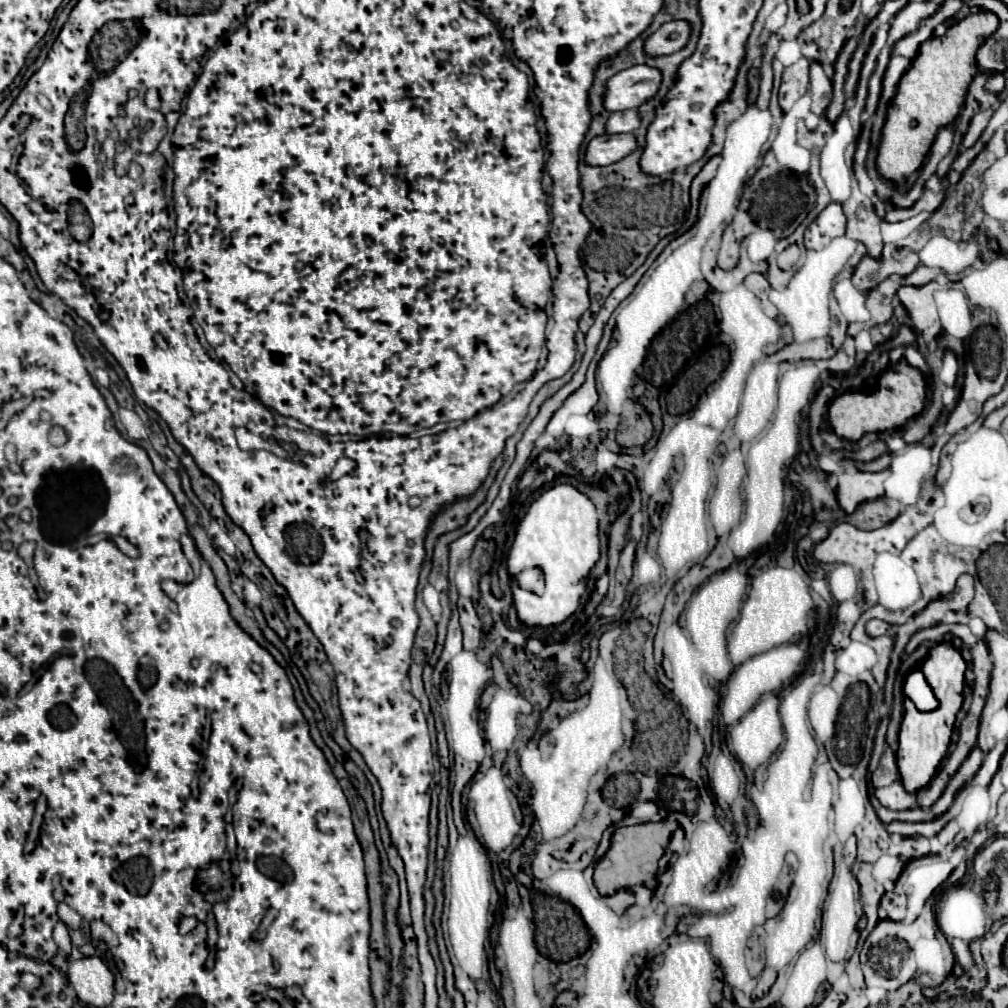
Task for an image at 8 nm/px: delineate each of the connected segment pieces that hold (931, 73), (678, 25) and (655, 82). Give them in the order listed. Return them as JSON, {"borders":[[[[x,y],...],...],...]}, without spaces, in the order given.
{"borders":[[[[978,12],[948,28],[942,38],[932,38],[922,44],[920,54],[912,60],[912,68],[900,80],[882,130],[882,144],[876,164],[878,172],[886,180],[904,184],[908,176],[922,166],[938,130],[956,120],[964,106],[974,70],[978,70],[976,50],[990,34],[996,32],[996,28],[998,18],[992,12]]],[[[676,20],[676,22],[666,22],[656,30],[648,40],[646,40],[646,52],[650,56],[662,56],[662,54],[674,54],[682,50],[688,44],[690,38],[690,22],[686,20]]],[[[648,64],[632,66],[608,80],[604,106],[608,112],[638,108],[658,94],[662,72]]]]}

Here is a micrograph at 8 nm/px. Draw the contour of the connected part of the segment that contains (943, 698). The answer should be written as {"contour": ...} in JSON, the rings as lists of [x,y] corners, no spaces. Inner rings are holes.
{"contour":[[[952,644],[934,646],[928,658],[922,662],[922,674],[926,676],[926,682],[930,684],[938,700],[938,708],[932,712],[912,712],[912,702],[908,700],[904,702],[904,720],[900,726],[900,748],[896,760],[898,760],[900,782],[908,792],[916,792],[928,786],[934,774],[938,772],[942,758],[948,752],[956,714],[964,702],[964,672],[966,672],[966,662]]]}

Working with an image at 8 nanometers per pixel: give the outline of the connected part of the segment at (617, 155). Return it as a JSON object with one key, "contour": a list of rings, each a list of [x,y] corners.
{"contour":[[[602,134],[592,138],[586,148],[586,162],[592,166],[608,166],[636,150],[634,134]]]}

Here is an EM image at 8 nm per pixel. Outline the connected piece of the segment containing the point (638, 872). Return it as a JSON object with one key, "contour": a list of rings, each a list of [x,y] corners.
{"contour":[[[668,820],[662,822],[650,822],[650,824],[638,824],[638,826],[624,826],[618,828],[612,836],[610,850],[606,856],[596,864],[594,870],[594,882],[602,896],[610,896],[620,888],[634,888],[640,884],[646,884],[654,880],[658,874],[658,860],[662,858],[670,836],[674,834],[674,824]]]}

